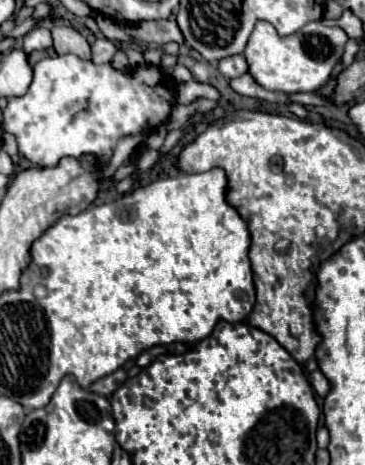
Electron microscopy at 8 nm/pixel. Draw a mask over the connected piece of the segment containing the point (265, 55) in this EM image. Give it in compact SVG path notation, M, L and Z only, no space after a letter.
M257 22L245 58L249 62L249 74L265 88L273 92L315 92L329 82L333 68L339 64L345 52L349 36L339 26L325 26L323 22L309 22L291 36L279 36L269 22Z

